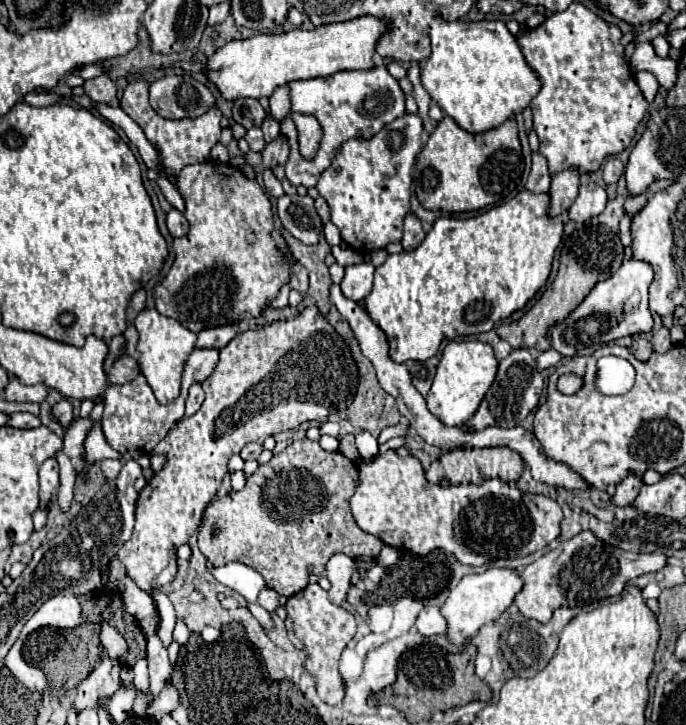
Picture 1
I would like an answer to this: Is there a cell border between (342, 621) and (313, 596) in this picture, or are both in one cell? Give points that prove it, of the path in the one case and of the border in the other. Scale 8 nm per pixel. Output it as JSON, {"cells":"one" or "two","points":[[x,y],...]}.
{"cells":"one","points":[[329,608]]}

